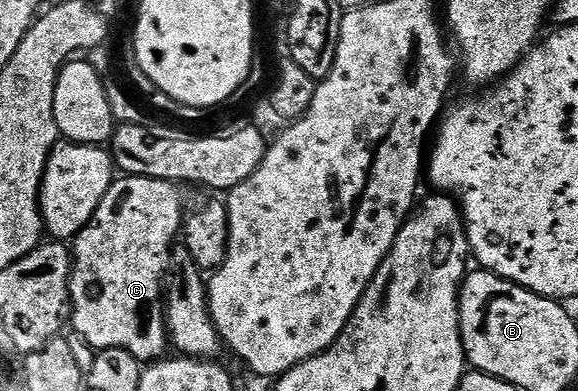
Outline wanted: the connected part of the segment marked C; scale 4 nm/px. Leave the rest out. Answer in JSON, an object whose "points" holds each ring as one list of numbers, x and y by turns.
{"points":[[122,175,114,179,91,222,87,222,84,230,72,241,73,274,69,278,71,328,93,349,122,348,135,354,135,358,142,362,156,362,166,355,165,347,168,349,171,341,169,329,165,326,163,281,169,271,169,257,182,235,187,215,185,196,181,192,184,191,169,180]]}

